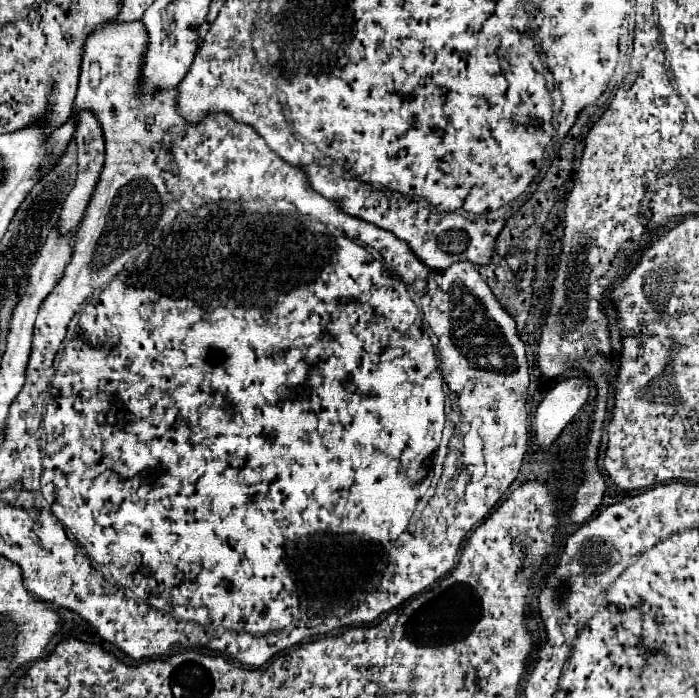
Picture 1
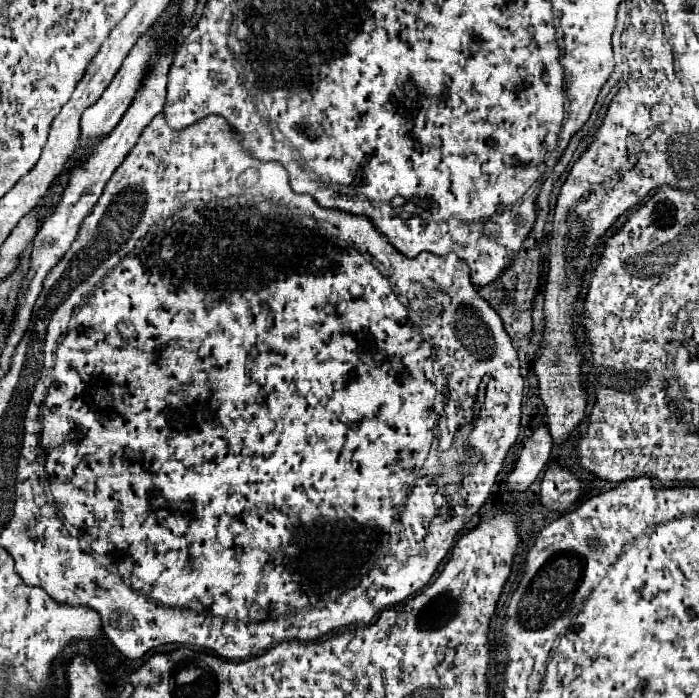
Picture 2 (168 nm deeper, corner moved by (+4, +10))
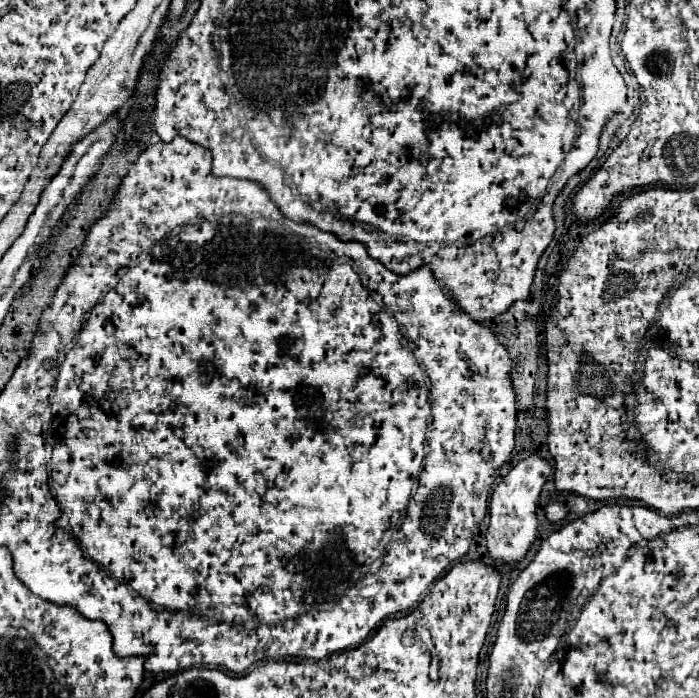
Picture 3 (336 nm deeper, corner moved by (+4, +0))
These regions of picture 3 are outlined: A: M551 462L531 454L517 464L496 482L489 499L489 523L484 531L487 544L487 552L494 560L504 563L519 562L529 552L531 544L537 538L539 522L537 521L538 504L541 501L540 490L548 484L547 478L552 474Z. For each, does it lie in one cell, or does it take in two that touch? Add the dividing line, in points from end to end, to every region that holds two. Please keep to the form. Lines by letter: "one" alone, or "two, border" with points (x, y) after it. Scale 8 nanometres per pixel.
A: one

